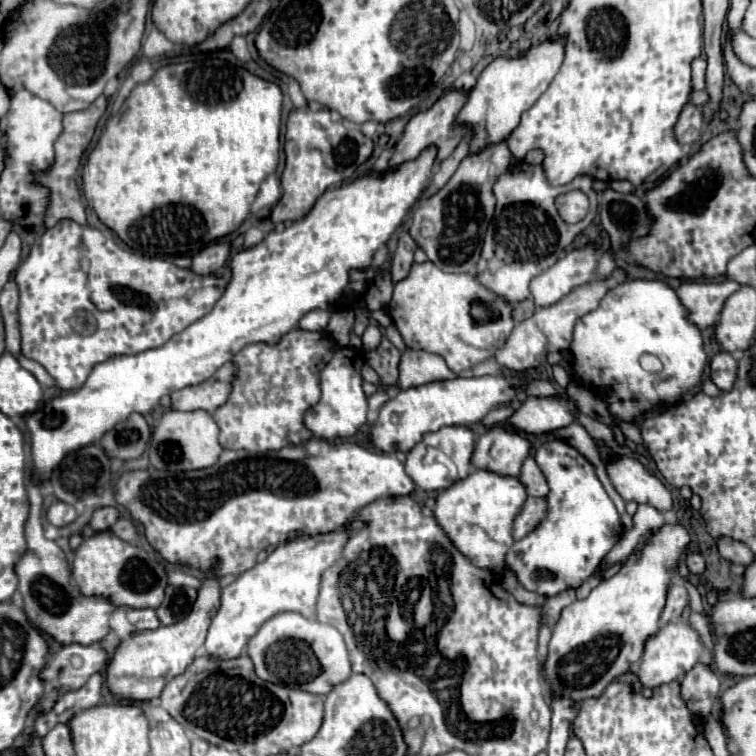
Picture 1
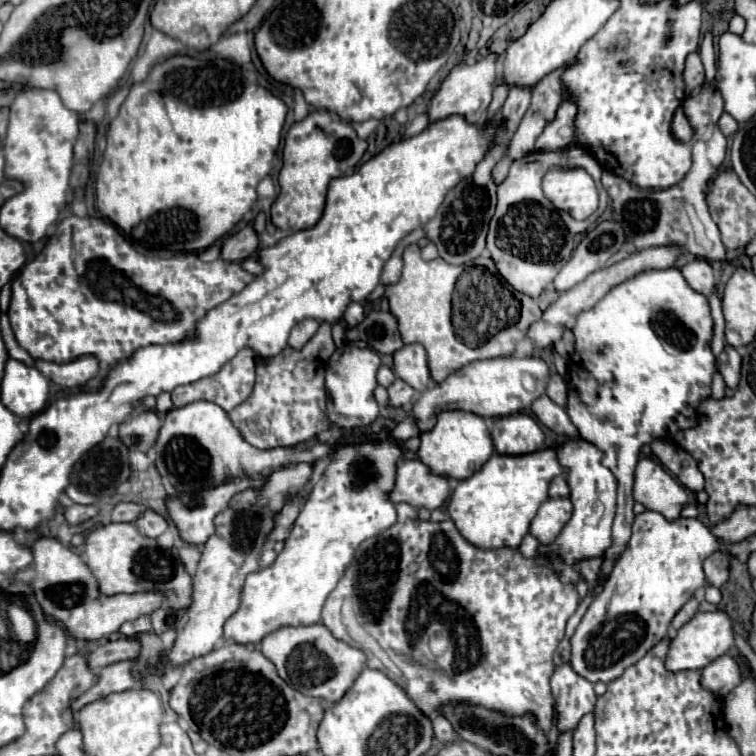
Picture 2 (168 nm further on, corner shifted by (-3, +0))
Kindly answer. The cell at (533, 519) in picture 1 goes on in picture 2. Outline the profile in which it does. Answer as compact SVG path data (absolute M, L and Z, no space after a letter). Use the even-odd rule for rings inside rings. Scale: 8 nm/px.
M547 499L539 507L537 515L531 521L529 533L539 543L551 543L563 525L571 517L571 501L569 499Z

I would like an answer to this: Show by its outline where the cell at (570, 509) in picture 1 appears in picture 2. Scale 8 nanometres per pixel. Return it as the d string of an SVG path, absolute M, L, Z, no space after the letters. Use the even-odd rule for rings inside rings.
M569 439L557 447L557 459L567 467L567 485L571 487L571 503L573 515L567 521L567 527L559 533L559 539L551 543L551 547L539 545L535 561L543 567L553 569L553 561L561 559L565 565L575 567L583 559L603 557L607 547L611 547L611 525L615 517L615 489L617 481L613 473L603 465L603 453L585 439Z

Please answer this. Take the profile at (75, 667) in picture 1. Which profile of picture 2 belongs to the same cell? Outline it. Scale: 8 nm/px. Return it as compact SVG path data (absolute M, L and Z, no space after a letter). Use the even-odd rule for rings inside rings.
M117 639L117 641L109 641L89 653L85 653L87 659L87 667L101 669L105 665L117 663L117 661L125 661L125 659L133 659L139 653L139 645L131 639Z

